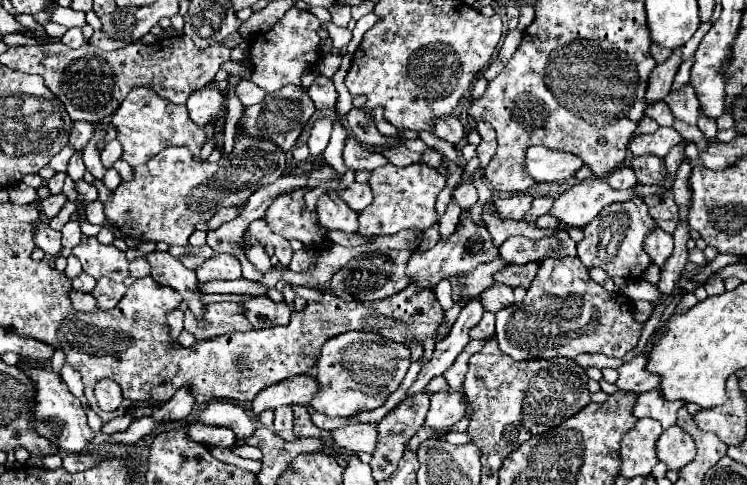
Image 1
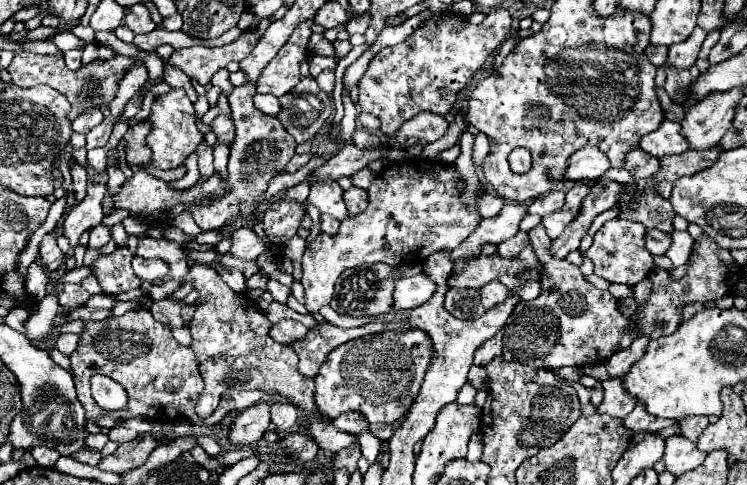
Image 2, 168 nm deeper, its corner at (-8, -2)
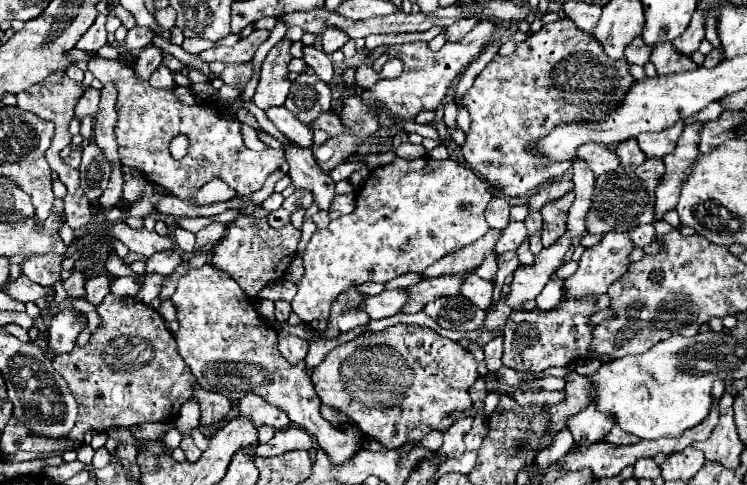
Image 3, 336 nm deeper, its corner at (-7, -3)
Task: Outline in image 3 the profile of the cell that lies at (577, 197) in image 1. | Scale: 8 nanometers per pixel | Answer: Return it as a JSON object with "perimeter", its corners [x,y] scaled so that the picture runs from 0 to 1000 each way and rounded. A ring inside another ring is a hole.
{"perimeter":[[[760,396],[758,404],[742,412],[742,421],[731,421],[723,437],[726,437],[726,454],[728,454],[728,474],[726,474],[726,503],[734,511],[736,503],[742,503],[747,491],[755,487],[758,478],[758,445],[760,433],[768,416],[768,396]]]}

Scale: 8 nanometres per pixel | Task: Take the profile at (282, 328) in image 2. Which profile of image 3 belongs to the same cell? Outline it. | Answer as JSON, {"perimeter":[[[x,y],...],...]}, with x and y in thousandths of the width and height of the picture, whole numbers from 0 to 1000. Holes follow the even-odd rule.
{"perimeter":[[[375,689],[372,697],[372,718],[378,726],[378,734],[388,746],[388,751],[399,751],[410,738],[412,730],[412,701],[404,701],[399,693],[391,689]]]}

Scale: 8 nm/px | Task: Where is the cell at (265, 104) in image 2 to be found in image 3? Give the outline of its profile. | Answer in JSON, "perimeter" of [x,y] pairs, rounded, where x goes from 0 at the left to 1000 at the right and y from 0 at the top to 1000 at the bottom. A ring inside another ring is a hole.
{"perimeter":[[[372,219],[372,223],[359,223],[356,227],[359,243],[367,252],[367,260],[391,293],[396,293],[399,301],[404,305],[415,305],[418,301],[418,285],[420,285],[420,272],[410,260],[404,260],[404,252],[391,235],[386,231],[380,219]]]}

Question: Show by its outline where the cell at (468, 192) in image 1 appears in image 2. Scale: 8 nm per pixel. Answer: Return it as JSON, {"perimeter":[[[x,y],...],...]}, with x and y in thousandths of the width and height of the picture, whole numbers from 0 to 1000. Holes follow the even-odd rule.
{"perimeter":[[[649,398],[649,402],[641,410],[639,423],[641,423],[644,447],[663,447],[663,443],[671,435],[671,427],[676,423],[676,414],[673,414],[671,406],[665,406],[665,402]]]}

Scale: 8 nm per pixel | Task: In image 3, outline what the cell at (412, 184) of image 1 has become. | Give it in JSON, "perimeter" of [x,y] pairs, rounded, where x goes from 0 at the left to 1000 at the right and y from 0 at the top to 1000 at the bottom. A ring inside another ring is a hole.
{"perimeter":[[[530,322],[522,338],[495,355],[485,388],[477,396],[477,429],[471,441],[450,449],[436,470],[420,478],[404,528],[410,561],[399,581],[399,606],[391,619],[391,639],[410,668],[420,660],[439,660],[444,623],[463,602],[463,594],[487,581],[514,586],[538,565],[568,561],[568,553],[592,528],[637,499],[656,474],[648,454],[648,433],[656,408],[659,400],[651,371],[643,371],[629,346],[608,330],[581,330],[576,322],[541,330]]]}

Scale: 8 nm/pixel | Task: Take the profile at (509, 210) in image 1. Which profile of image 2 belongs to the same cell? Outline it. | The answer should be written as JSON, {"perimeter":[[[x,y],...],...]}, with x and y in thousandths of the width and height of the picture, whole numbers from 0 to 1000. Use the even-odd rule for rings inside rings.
{"perimeter":[[[679,419],[668,443],[657,452],[647,452],[641,468],[609,513],[604,518],[604,538],[641,526],[647,501],[671,501],[676,493],[684,493],[689,476],[695,476],[695,460],[705,439],[705,423],[700,419]]]}

